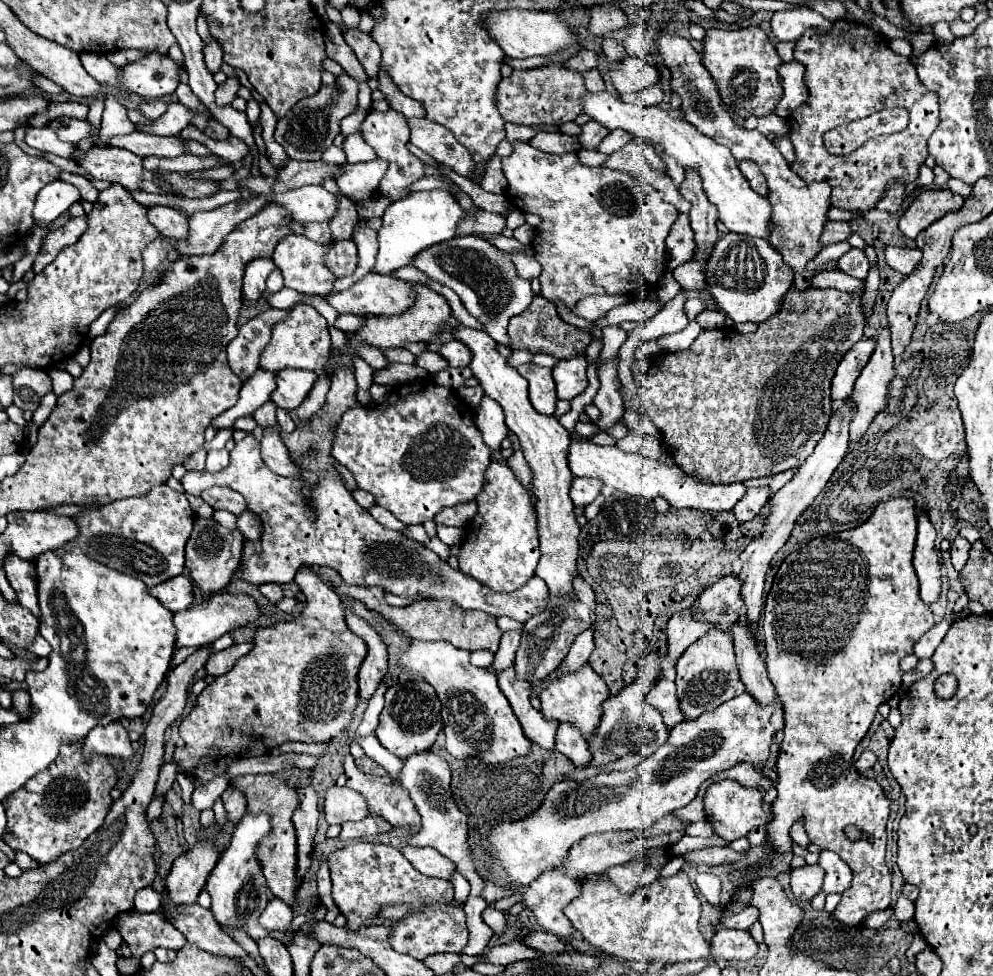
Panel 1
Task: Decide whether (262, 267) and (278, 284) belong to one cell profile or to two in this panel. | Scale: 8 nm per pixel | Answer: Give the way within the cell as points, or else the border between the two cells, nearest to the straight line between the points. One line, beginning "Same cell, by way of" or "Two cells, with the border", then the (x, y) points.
Two cells, with the border (262, 298), (263, 292), (266, 288), (267, 278), (275, 270), (276, 267)

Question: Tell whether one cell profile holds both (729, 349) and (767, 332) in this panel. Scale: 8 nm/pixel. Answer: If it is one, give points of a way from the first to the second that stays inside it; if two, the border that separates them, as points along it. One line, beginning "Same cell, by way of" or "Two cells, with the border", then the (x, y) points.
Same cell, by way of (750, 336)

